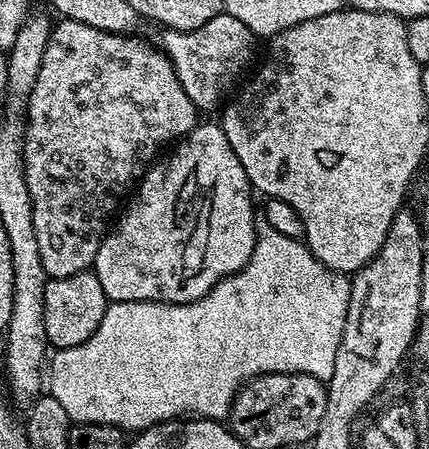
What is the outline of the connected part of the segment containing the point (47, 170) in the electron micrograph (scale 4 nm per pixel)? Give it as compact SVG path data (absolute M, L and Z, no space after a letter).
M61 19L49 34L47 49L43 53L43 65L35 81L35 89L31 89L27 100L25 144L23 145L25 180L27 189L31 193L31 209L35 217L35 238L39 241L39 257L43 257L43 269L49 279L71 277L75 273L92 268L95 257L99 253L99 245L110 230L111 220L118 214L119 208L126 202L130 192L136 188L141 176L158 158L157 150L164 143L172 144L174 141L184 139L199 122L199 108L191 101L191 97L187 97L187 93L183 93L183 85L179 85L179 77L175 73L171 60L165 56L156 42L148 43L139 36L140 34L137 33L128 35L109 33L103 29L95 29L95 25L83 25L83 21L74 19Z

